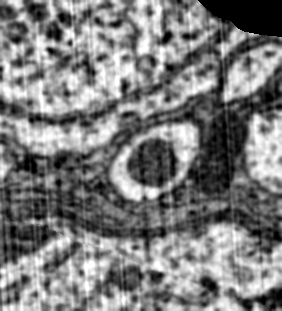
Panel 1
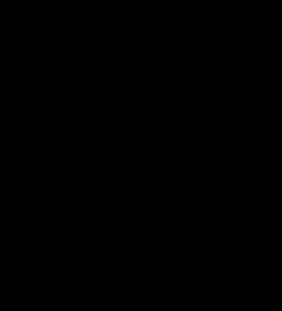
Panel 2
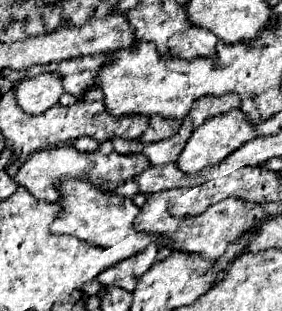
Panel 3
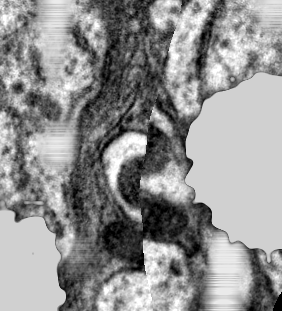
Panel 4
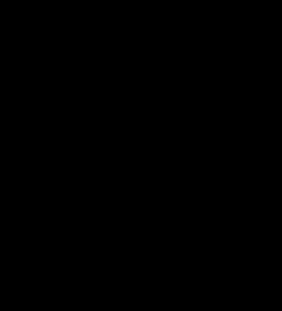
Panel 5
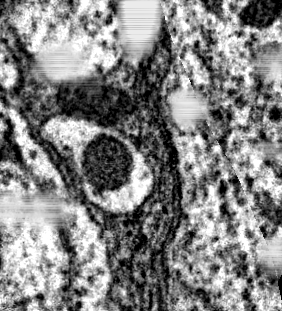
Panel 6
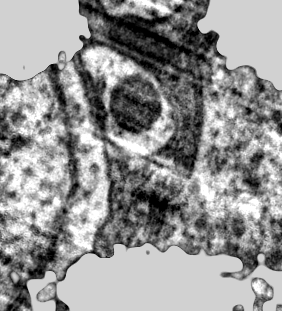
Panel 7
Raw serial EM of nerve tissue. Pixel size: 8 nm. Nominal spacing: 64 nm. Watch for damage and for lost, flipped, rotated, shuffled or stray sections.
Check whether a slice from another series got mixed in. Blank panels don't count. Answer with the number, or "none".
3

